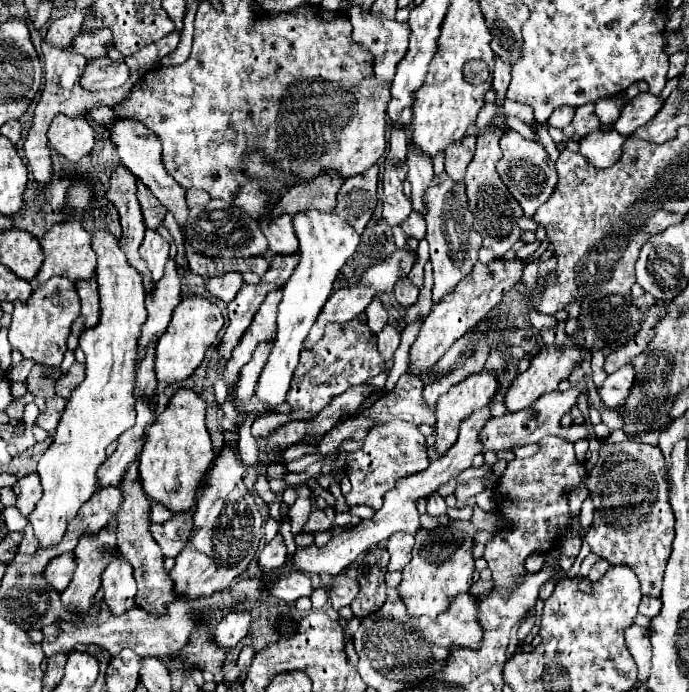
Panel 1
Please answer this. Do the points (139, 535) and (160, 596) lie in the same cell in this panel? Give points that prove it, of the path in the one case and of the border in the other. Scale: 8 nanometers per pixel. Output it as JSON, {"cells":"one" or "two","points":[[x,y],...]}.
{"cells":"one","points":[[149,561]]}

